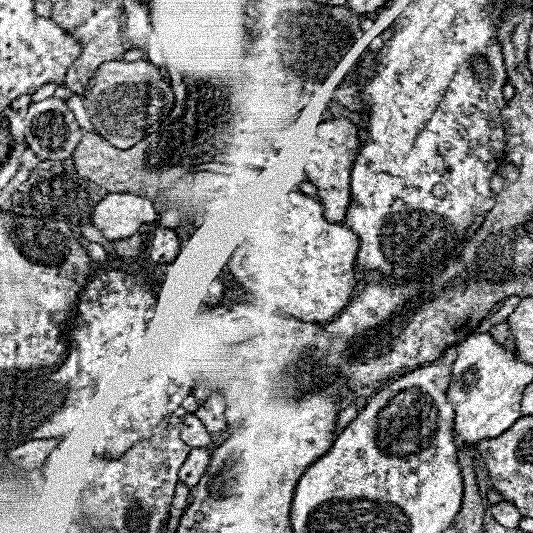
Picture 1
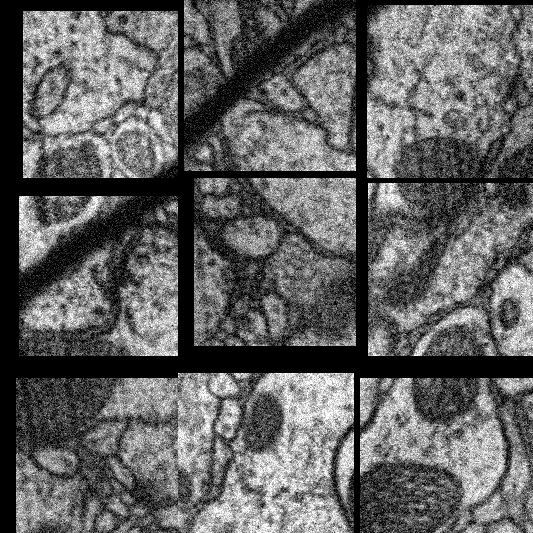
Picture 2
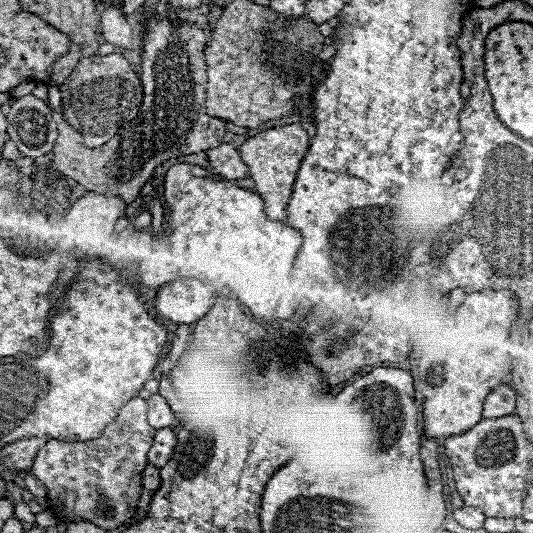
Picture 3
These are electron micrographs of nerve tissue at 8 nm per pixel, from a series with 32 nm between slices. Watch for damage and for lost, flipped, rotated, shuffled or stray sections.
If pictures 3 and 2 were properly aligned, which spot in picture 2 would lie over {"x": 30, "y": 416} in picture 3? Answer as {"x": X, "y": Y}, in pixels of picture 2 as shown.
{"x": 107, "y": 400}

